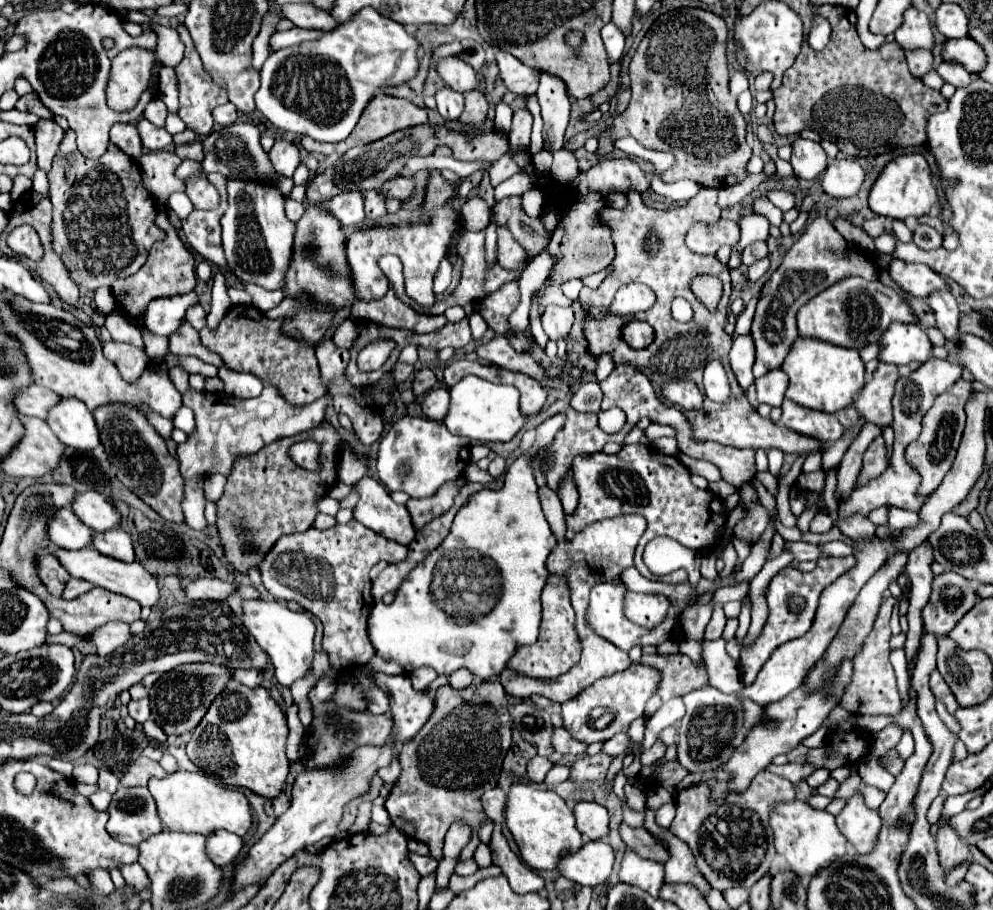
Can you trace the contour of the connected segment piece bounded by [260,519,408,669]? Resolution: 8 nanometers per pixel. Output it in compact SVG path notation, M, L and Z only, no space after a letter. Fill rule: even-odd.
M354 519L346 525L330 529L308 529L284 535L260 563L264 587L282 601L296 601L300 607L316 615L324 625L322 645L334 667L346 669L352 663L368 663L374 647L368 639L366 621L374 599L370 595L370 569L379 561L404 561L408 547L370 531Z

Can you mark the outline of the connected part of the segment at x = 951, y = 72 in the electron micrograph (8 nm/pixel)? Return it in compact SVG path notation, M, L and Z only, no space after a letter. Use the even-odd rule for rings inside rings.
M942 61L940 67L936 69L936 73L946 81L946 83L952 83L954 87L966 87L970 83L970 73L956 65L956 63L948 63L948 61Z

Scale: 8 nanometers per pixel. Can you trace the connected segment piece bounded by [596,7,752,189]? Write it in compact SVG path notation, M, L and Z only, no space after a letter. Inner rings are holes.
M674 9L660 15L654 25L644 35L632 63L630 63L630 79L632 79L632 99L624 113L620 113L614 123L600 131L600 147L596 151L598 157L604 157L614 151L614 141L626 135L632 135L642 147L670 151L676 155L674 169L664 173L664 181L692 179L704 187L730 187L740 183L746 177L744 165L752 157L752 147L746 143L746 121L736 105L736 97L728 91L728 75L730 65L726 57L726 41L728 27L722 17L704 11L704 9ZM648 81L644 89L642 83Z

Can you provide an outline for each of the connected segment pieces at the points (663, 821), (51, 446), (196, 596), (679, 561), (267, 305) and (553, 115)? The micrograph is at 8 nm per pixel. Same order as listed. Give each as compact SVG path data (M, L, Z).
M666 803L666 805L662 805L662 807L656 811L656 821L658 821L658 825L662 825L662 827L670 827L674 815L676 815L676 805L674 805L674 803Z
M20 415L20 419L26 427L26 435L14 451L4 457L4 473L12 477L44 477L58 469L64 455L64 445L56 439L48 423L24 415Z
M208 576L196 579L185 589L185 596L189 601L226 601L231 593L237 588L236 583L224 582L216 577Z
M656 537L650 541L644 549L644 563L652 573L672 573L682 567L688 571L690 587L698 587L700 555L670 537Z
M244 283L246 291L250 293L252 297L252 305L258 307L260 311L268 311L268 309L274 309L276 305L280 305L280 301L284 299L284 291L268 291L268 289L262 289L262 287L256 287L252 283Z
M542 73L536 91L544 119L544 149L558 151L564 145L564 131L570 121L570 101L566 101L566 87L556 75Z

